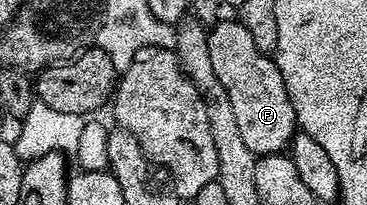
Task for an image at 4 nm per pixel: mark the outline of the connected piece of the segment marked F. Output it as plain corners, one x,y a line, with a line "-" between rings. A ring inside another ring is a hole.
238,18
219,19
209,29
207,44
212,67
217,78
220,78
220,86
224,86
228,94
228,102
232,102
236,127
244,137
248,150
252,150
255,157
285,153
294,139
296,121
284,78
274,63
273,55
261,52
256,42
252,42
252,34
248,34

